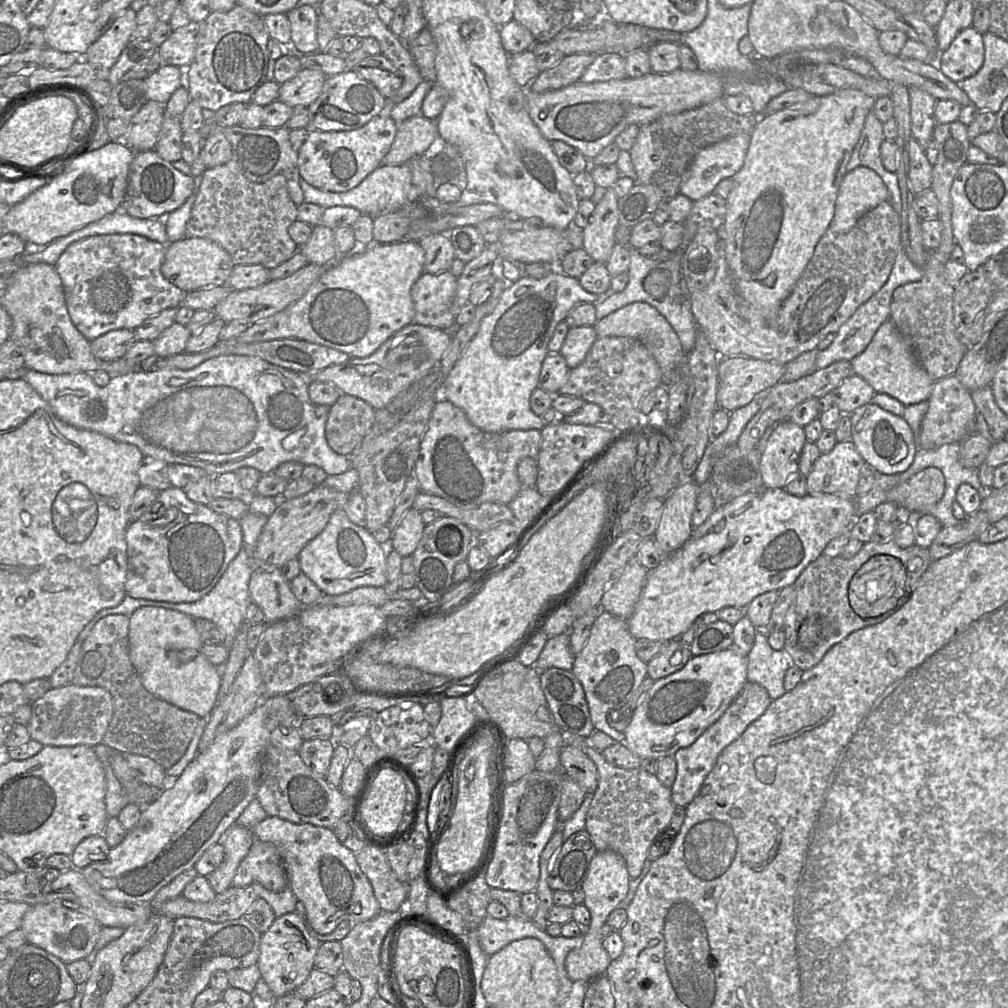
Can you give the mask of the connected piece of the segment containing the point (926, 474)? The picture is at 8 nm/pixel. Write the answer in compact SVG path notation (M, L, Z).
M927 467L896 485L886 494L886 502L904 507L915 515L925 513L941 500L945 492L945 477L936 467Z

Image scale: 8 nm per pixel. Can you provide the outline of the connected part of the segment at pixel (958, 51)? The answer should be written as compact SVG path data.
M970 26L961 30L949 47L938 52L937 66L954 82L976 74L984 63L983 34Z

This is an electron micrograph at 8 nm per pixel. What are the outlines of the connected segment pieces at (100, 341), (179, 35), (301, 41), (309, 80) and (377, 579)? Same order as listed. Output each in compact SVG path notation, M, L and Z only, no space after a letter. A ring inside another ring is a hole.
M117 329L109 331L90 342L92 354L105 362L111 362L125 355L136 342L133 330Z
M195 27L177 29L159 46L162 64L186 69L195 57L196 48Z
M297 5L287 12L286 16L291 30L291 45L286 50L293 50L293 52L301 55L318 52L317 7Z
M301 69L292 79L282 83L278 100L295 108L308 107L320 95L326 76L319 70Z
M340 507L323 531L303 547L298 560L301 572L323 595L339 595L361 586L383 587L387 581L386 552L386 546L379 544L367 528L352 523Z

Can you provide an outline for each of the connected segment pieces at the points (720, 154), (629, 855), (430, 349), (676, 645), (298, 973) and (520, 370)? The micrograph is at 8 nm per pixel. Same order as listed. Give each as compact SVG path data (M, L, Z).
M741 133L701 149L682 176L680 193L693 202L713 193L721 180L731 178L742 168L749 144L750 134Z
M562 733L566 744L582 750L597 767L598 784L587 811L585 829L597 851L617 852L625 861L629 876L636 878L642 871L654 837L668 827L673 816L676 806L671 799L670 788L642 767L624 769L609 763L602 751L589 743L588 737Z
M413 322L396 331L368 357L350 357L342 364L299 374L308 384L314 381L333 384L342 394L360 398L375 410L380 410L411 384L438 367L451 341L452 337L445 330Z
M671 639L664 642L661 651L647 663L647 674L656 681L682 669L691 657L690 647Z
M295 911L277 917L261 935L257 966L275 999L294 992L306 981L314 969L315 956L321 943L310 934L306 921Z
M556 266L543 278L535 279L524 274L518 281L509 283L494 310L483 318L478 332L446 376L441 387L441 397L460 408L468 420L483 432L541 431L544 421L532 411L530 397L539 387L542 363L549 354L548 344L555 328L578 304L596 303L601 298L602 296L586 291L579 279L564 274Z

